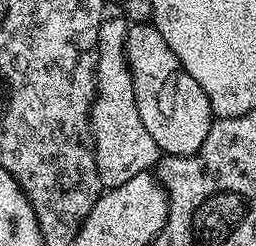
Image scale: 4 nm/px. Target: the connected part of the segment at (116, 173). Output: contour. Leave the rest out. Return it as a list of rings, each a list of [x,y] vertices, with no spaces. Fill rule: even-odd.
[[[122,16],[103,19],[98,35],[98,90],[90,107],[90,132],[94,136],[94,153],[98,173],[106,188],[124,186],[128,178],[153,169],[160,159],[152,134],[140,122],[136,108],[136,90],[130,67],[126,61],[126,30],[128,20]]]

